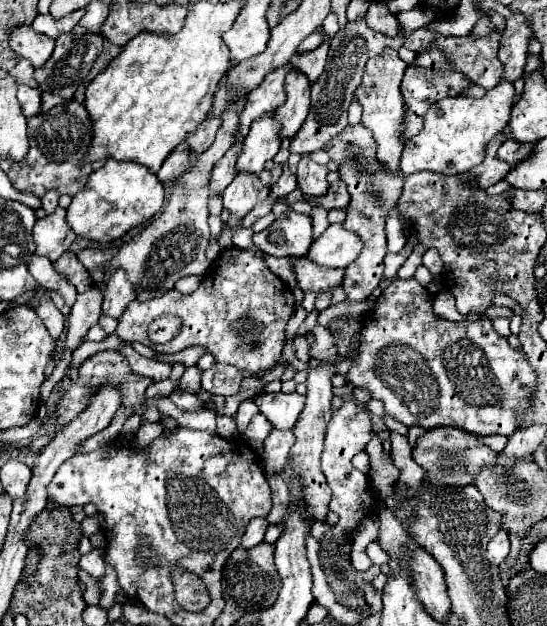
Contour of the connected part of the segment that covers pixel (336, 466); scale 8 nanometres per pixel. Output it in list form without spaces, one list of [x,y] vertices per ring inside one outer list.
[[[356,399],[344,401],[344,405],[332,413],[332,419],[326,429],[326,439],[324,439],[324,451],[322,451],[322,473],[328,481],[328,487],[332,489],[332,501],[330,501],[330,511],[334,511],[340,521],[328,529],[328,537],[332,537],[338,545],[348,543],[356,525],[376,509],[378,501],[374,491],[368,485],[368,477],[358,471],[350,461],[352,457],[366,449],[368,441],[372,439],[372,423],[370,423],[370,411],[364,409],[364,405]]]

